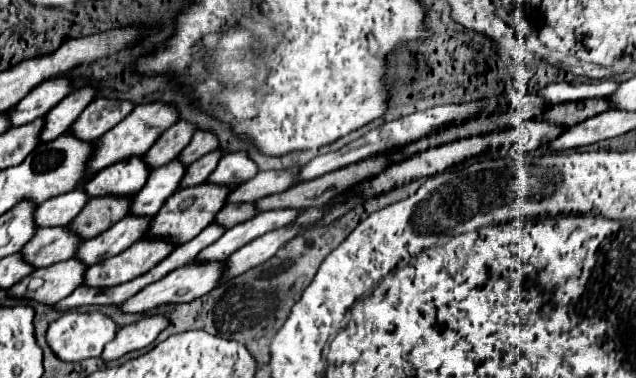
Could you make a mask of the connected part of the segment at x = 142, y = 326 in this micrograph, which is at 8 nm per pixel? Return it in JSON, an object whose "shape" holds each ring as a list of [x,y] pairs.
{"shape":[[[145,316],[139,322],[121,328],[115,334],[113,342],[109,342],[105,346],[105,350],[101,352],[101,360],[103,362],[119,360],[121,356],[125,356],[129,352],[149,346],[167,324],[169,324],[169,320],[163,316]]]}

